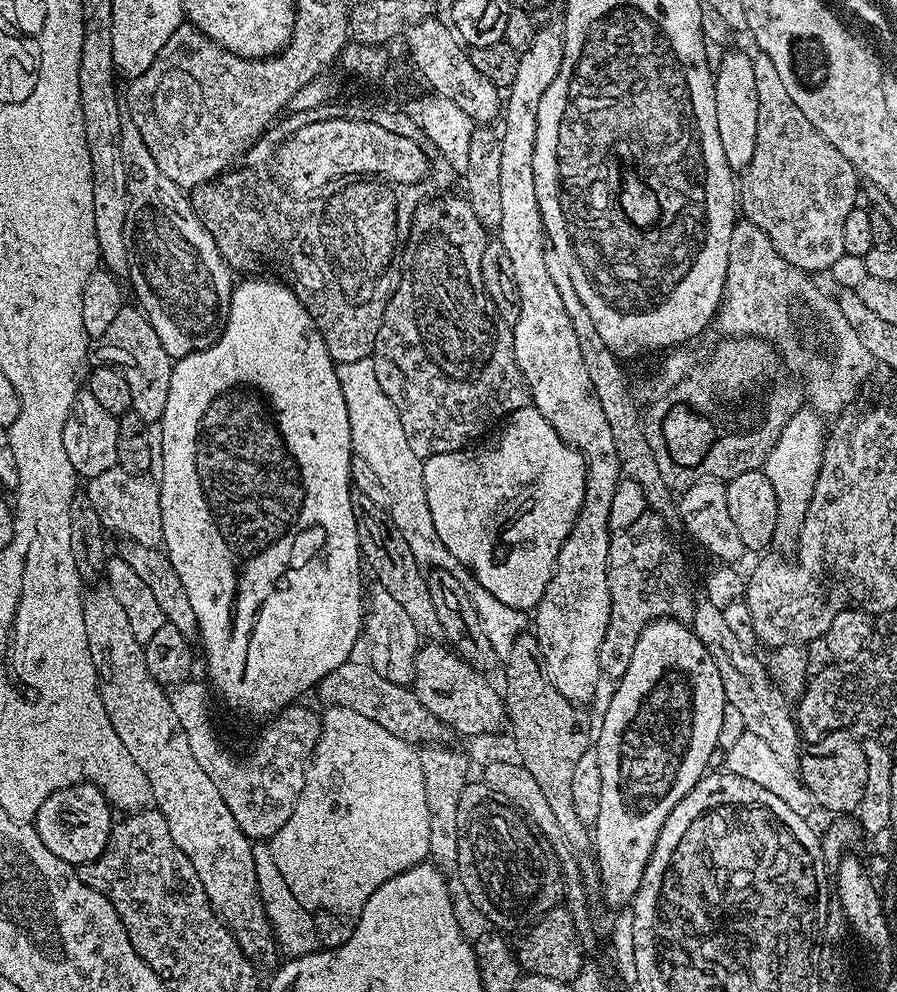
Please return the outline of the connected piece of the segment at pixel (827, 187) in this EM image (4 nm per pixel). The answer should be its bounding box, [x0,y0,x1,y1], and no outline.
[738,51,858,274]

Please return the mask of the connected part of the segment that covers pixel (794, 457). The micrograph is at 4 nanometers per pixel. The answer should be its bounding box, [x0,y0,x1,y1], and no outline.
[762,410,826,549]

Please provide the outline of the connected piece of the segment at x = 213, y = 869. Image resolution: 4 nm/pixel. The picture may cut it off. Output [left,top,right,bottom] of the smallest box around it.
[82,586,278,962]

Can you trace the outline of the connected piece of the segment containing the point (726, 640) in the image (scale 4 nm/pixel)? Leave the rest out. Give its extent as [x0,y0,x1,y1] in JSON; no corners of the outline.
[690,598,802,769]

